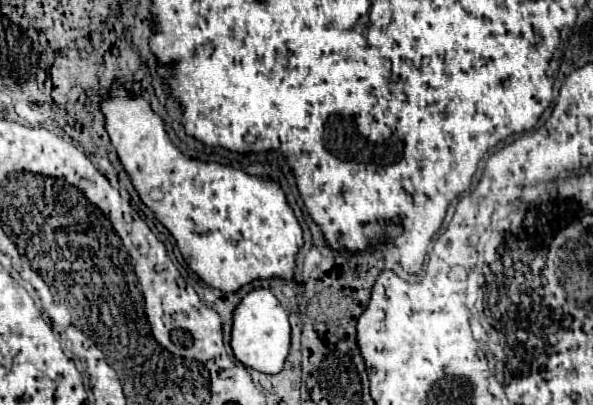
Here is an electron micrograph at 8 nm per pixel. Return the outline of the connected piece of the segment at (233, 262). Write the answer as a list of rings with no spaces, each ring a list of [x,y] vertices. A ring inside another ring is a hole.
[[[115,86],[115,98],[107,98],[107,102],[101,102],[101,110],[105,114],[105,128],[111,144],[117,150],[117,156],[133,186],[137,188],[141,200],[171,232],[185,262],[205,284],[223,292],[235,292],[241,286],[261,278],[293,278],[295,256],[303,244],[303,230],[291,206],[287,204],[285,192],[277,182],[261,180],[217,162],[199,162],[183,156],[171,144],[171,138],[163,128],[163,120],[151,110],[149,102],[141,96],[131,98],[131,94],[127,94],[123,86]],[[157,188],[163,190],[161,200],[151,198],[151,192]]]

